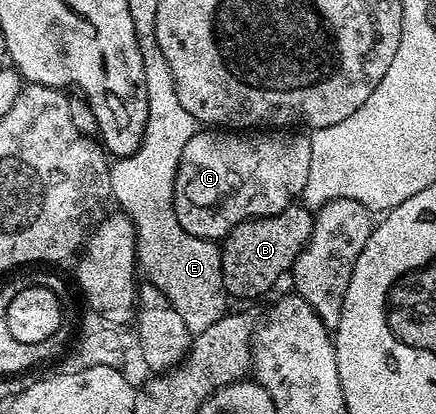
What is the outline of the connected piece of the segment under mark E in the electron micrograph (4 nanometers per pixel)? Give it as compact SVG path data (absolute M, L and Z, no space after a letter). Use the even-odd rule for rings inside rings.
M154 43L145 44L142 48L142 71L146 71L146 99L148 100L148 118L146 119L146 131L142 143L138 147L138 151L134 151L131 157L127 159L116 159L111 162L110 172L112 175L112 192L111 196L116 197L119 208L124 216L130 218L132 226L136 228L136 255L138 265L141 270L148 272L147 280L159 288L170 299L170 303L178 311L178 315L182 315L182 319L186 323L189 334L195 335L206 331L206 327L210 327L210 323L214 323L218 319L222 319L225 313L230 309L230 298L224 292L224 280L222 279L222 267L220 266L220 245L215 240L207 237L195 237L190 235L182 227L182 223L178 223L178 215L174 211L174 187L176 186L176 172L178 171L178 163L182 159L182 151L186 151L186 143L190 143L190 139L194 139L194 135L198 132L198 123L194 119L194 115L190 115L190 111L186 111L186 107L182 107L182 103L178 100L178 91L174 87L174 75L170 75L170 66L166 64L166 58L162 56L162 51Z

